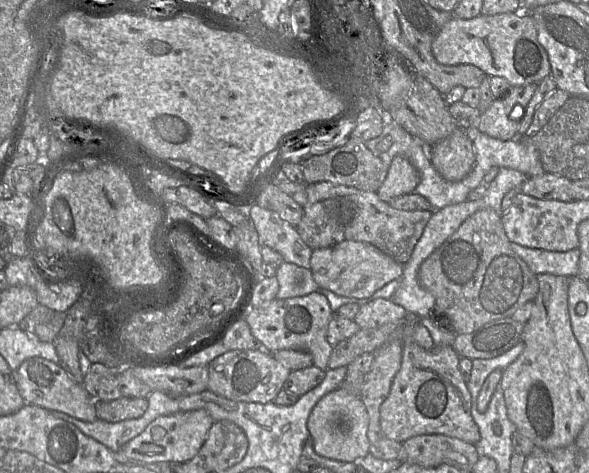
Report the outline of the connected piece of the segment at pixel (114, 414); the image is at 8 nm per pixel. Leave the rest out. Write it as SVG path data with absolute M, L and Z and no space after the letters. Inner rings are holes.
M125 397L111 401L95 401L98 419L107 422L120 422L122 420L138 418L148 408L148 400L144 397Z

